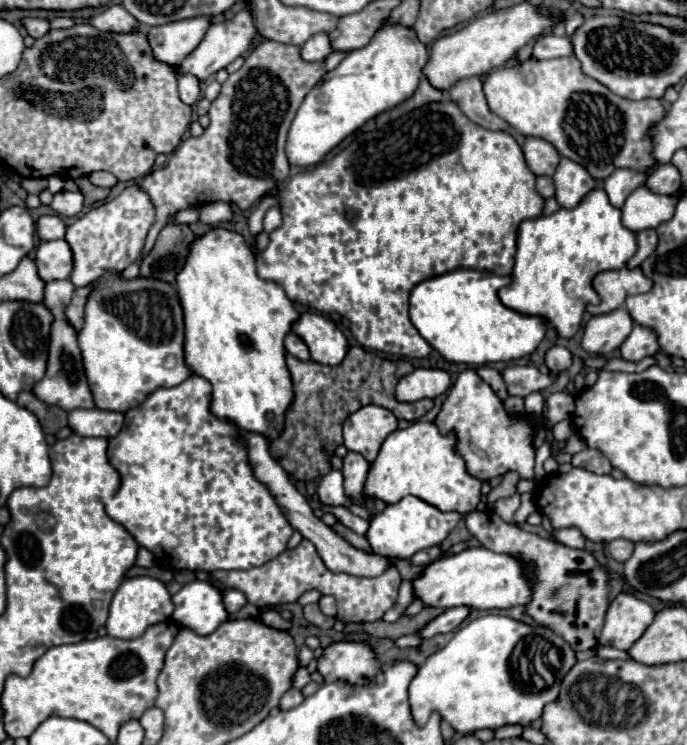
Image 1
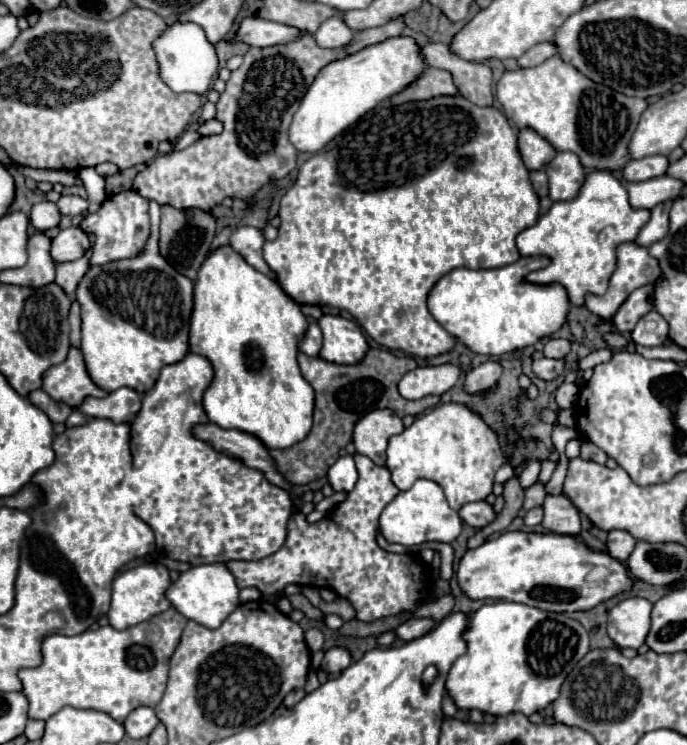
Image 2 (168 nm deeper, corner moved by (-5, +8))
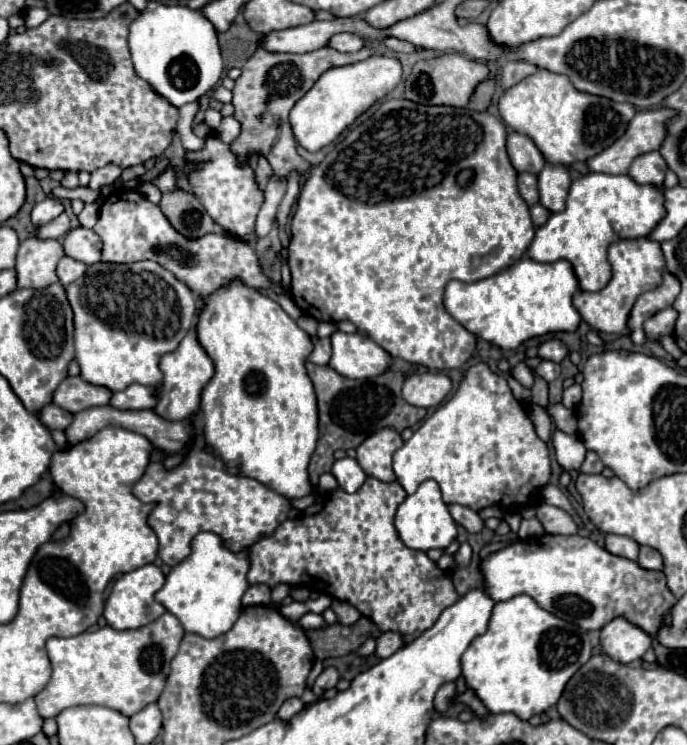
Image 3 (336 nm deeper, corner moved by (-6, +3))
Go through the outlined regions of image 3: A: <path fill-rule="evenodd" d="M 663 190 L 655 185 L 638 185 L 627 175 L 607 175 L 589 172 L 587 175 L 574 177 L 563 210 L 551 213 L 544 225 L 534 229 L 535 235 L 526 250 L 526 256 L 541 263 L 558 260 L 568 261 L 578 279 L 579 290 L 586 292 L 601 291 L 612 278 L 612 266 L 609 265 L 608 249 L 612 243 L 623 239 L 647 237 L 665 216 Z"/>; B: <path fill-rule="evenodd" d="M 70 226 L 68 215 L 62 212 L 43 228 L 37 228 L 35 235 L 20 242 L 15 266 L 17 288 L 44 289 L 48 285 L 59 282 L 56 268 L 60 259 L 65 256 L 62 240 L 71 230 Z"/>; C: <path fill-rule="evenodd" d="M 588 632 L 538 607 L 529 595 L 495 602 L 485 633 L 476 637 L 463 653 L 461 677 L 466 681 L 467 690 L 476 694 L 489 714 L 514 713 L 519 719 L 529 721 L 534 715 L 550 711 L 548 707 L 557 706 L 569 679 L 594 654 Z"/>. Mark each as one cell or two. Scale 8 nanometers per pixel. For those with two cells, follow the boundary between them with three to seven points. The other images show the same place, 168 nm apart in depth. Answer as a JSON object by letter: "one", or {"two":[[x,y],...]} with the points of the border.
{"A":"one","B":{"two":[[35,235],[39,238],[56,238],[61,241]]},"C":"one"}

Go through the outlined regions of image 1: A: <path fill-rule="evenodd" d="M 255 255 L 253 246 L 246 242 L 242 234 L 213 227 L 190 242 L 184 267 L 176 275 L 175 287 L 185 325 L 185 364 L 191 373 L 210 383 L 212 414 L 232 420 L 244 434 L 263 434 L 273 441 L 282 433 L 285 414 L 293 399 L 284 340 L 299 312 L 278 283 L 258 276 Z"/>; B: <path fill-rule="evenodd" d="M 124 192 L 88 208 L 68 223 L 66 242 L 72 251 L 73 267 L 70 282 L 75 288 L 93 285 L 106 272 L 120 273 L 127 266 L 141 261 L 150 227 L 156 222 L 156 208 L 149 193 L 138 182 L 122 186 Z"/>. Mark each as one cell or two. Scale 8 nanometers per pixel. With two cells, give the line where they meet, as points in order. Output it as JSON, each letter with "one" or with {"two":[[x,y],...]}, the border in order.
{"A":"one","B":"one"}

